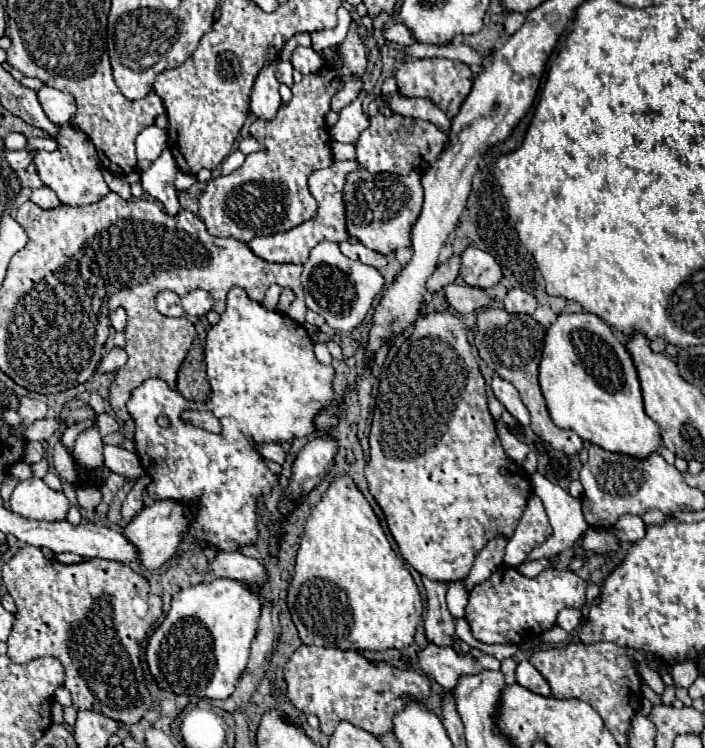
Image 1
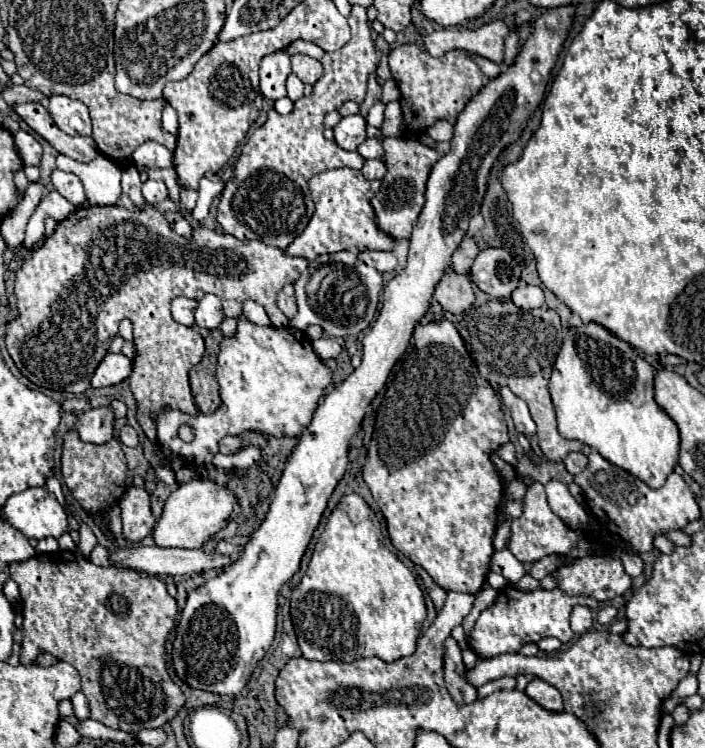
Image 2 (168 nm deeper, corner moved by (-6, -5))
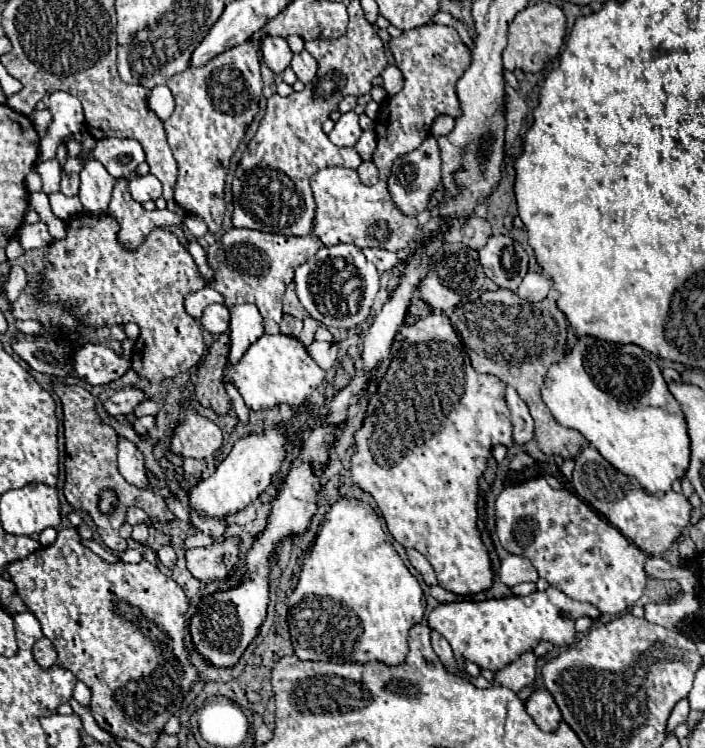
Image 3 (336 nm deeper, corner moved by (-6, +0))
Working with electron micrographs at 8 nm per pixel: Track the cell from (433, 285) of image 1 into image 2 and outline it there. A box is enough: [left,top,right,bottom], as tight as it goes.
[451,236,479,274]

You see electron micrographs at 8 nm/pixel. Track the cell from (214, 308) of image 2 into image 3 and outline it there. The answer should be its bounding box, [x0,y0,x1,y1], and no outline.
[201,305,229,335]

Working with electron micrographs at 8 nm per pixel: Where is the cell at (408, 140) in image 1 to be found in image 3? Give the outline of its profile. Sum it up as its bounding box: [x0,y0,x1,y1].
[357,161,377,185]

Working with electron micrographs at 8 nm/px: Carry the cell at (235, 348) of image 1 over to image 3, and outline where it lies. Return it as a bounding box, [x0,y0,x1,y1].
[225,333,325,411]

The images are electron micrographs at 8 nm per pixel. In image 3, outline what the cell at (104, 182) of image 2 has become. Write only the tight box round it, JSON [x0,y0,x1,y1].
[129,173,161,203]

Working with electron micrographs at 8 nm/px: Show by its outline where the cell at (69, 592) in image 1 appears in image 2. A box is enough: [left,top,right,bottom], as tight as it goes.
[9,550,185,732]

